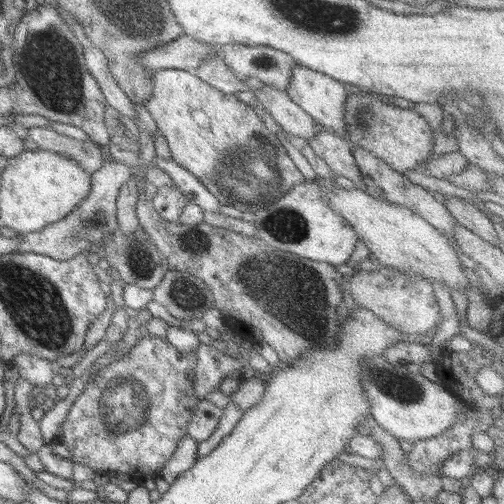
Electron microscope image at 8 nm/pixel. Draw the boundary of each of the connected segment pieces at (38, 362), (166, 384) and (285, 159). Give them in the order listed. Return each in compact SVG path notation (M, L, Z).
M29 354L17 355L10 363L19 377L24 378L38 389L50 386L52 378L57 372L57 369L52 369L52 364L49 361Z
M154 336L139 337L125 355L109 360L107 366L103 366L83 384L84 387L70 404L65 421L57 433L59 444L71 451L69 460L72 463L85 464L95 474L128 474L139 485L145 478L160 476L161 468L171 458L179 440L186 436L191 410L199 401L190 387L189 376L196 364L196 351L188 355L181 354L167 343Z
M161 68L150 74L151 96L143 102L144 109L153 117L161 132L171 160L192 174L203 186L216 196L219 204L234 207L241 213L257 213L259 209L279 200L294 184L305 179L281 146L275 134L264 127L257 112L234 95L226 95L211 88L196 77L179 69Z

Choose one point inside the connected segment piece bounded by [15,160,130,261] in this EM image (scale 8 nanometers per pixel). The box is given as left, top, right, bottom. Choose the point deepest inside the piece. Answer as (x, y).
(93, 219)

